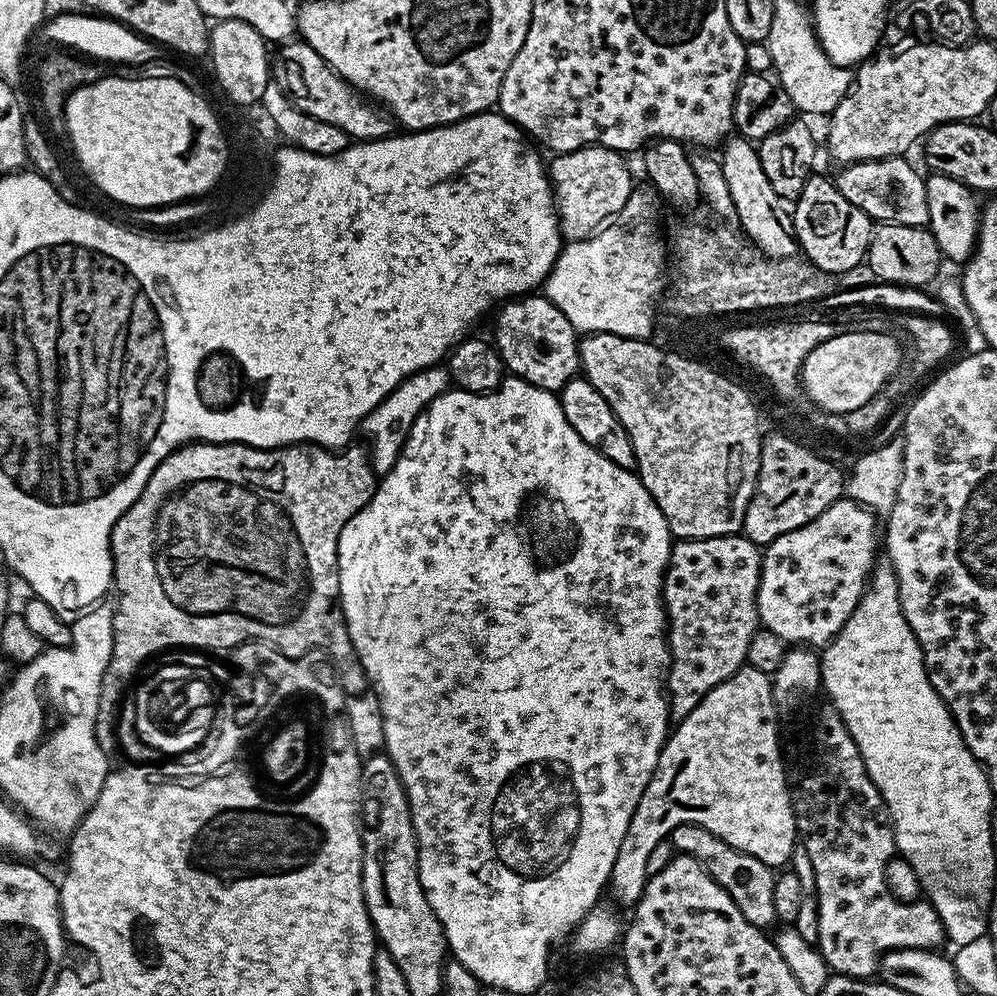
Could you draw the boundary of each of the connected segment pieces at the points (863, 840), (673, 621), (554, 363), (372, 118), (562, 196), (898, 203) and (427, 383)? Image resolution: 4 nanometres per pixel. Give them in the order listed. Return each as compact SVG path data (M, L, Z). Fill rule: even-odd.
M825 706L820 713L812 720L812 725L808 728L808 749L804 752L804 769L790 780L790 791L792 794L792 808L796 811L796 831L798 840L810 854L810 866L814 866L814 882L816 883L816 909L818 910L818 938L816 944L829 969L833 973L842 976L854 976L857 978L872 978L877 975L880 967L880 958L895 948L927 948L929 950L939 949L940 943L945 943L946 937L944 927L940 921L940 915L934 910L934 906L928 903L927 899L920 900L899 900L892 893L892 888L888 885L888 863L892 856L897 855L896 832L892 829L892 815L888 813L886 802L878 790L878 786L870 778L870 774L864 765L862 754L850 734L850 730L844 725L844 719L839 712L831 706Z
M743 534L673 543L662 593L672 663L666 695L673 721L684 720L714 686L745 667L750 638L760 624L756 595L761 555L761 545Z
M528 294L523 298L503 301L498 311L492 342L511 375L548 392L556 392L580 372L576 327L552 300L542 294Z
M292 38L281 43L277 48L280 49L277 50L276 57L274 54L270 60L271 79L301 114L340 127L356 142L381 140L393 131L394 124L389 113L381 110L375 103L361 96L355 88L350 87L305 40Z
M586 144L573 152L561 152L550 160L550 183L560 222L560 234L565 241L591 236L615 212L623 213L632 197L632 172L621 153L601 144Z
M887 156L881 160L863 160L857 164L846 164L834 176L836 188L846 198L854 202L874 222L905 224L925 227L928 222L926 206L925 177L916 173L914 165L904 156Z
M433 366L424 368L421 372L415 372L413 376L407 376L380 405L364 419L362 432L368 435L369 445L367 444L367 447L370 449L373 472L383 474L391 470L396 461L396 457L399 456L400 451L404 449L404 440L408 437L409 430L412 429L412 423L414 423L419 416L423 416L424 409L428 407L431 400L438 398L443 392L449 391L449 388L450 381L447 367Z

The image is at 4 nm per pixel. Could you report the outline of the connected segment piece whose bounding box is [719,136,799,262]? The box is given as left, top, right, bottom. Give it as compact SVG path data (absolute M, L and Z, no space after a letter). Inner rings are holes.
M732 136L723 143L721 150L722 154L720 153L719 157L721 170L736 206L741 231L746 232L765 257L786 262L797 256L799 244L793 230L792 215L766 177L757 147L744 137Z

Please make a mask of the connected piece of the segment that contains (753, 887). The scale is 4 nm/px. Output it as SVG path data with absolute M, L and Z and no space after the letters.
M683 824L674 826L670 837L670 844L676 847L675 851L681 856L694 858L730 894L730 898L742 910L744 917L757 928L768 930L768 927L776 920L776 880L773 869L767 864L758 862L750 854L722 842L710 830L706 830L701 824Z

